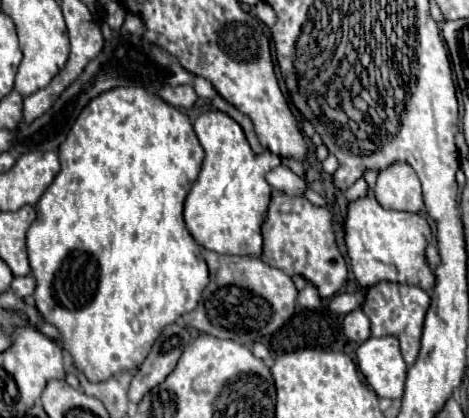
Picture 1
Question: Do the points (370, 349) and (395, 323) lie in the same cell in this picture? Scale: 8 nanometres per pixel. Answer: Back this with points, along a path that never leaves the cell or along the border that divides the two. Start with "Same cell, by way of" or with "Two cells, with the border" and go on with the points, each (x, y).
Two cells, with the border (372, 335), (377, 338), (395, 336), (400, 342), (401, 352), (408, 367)

